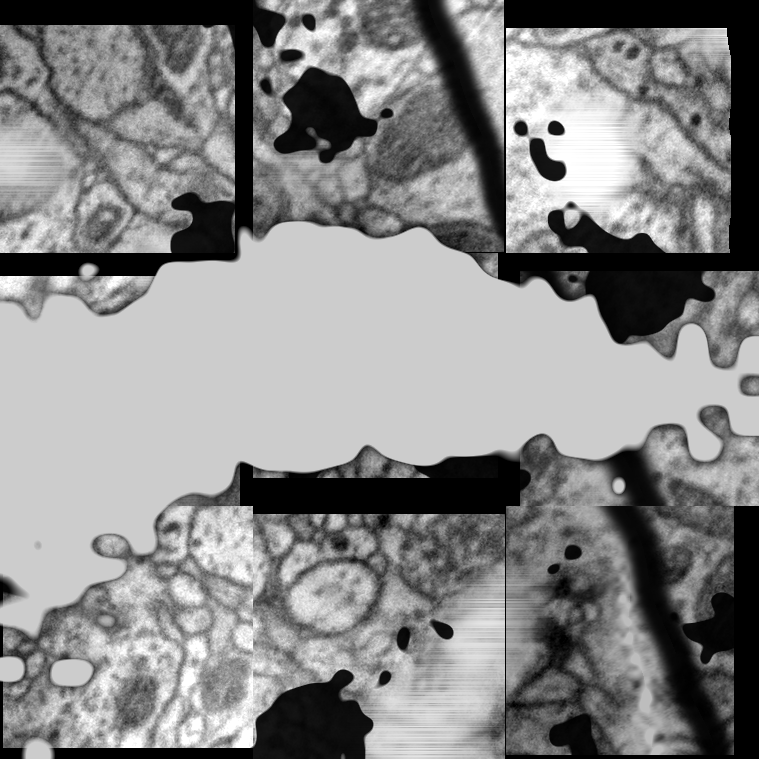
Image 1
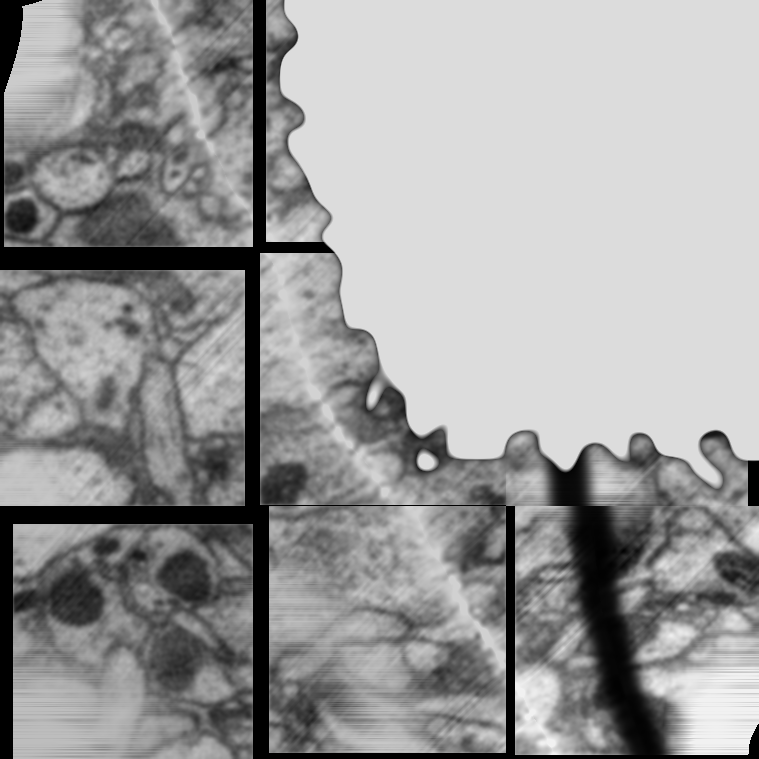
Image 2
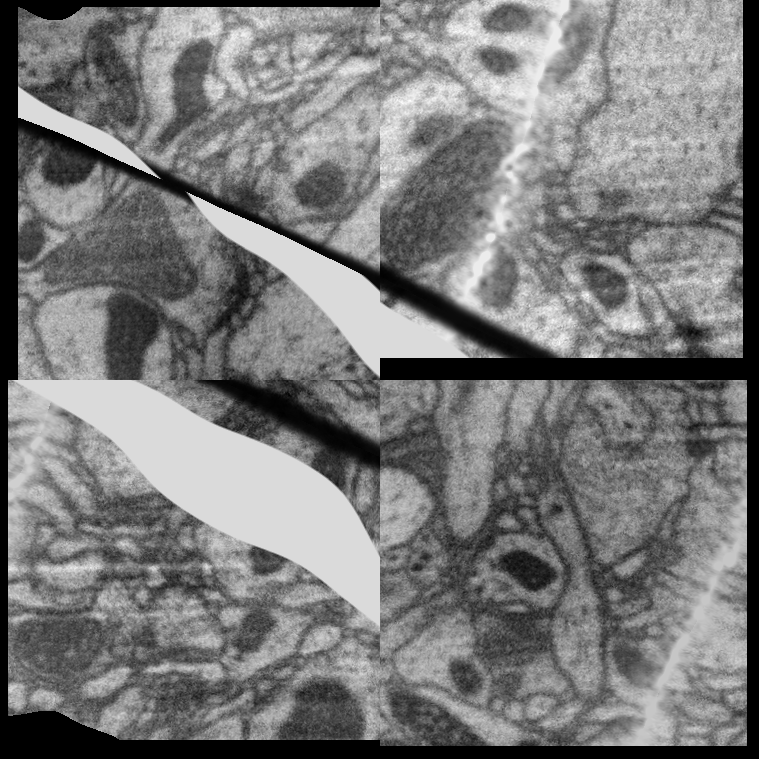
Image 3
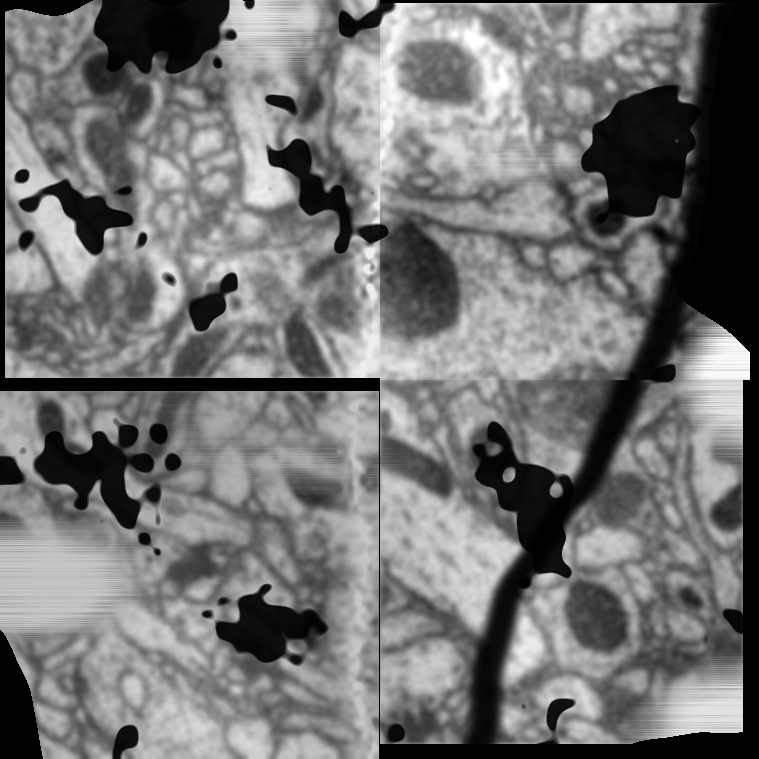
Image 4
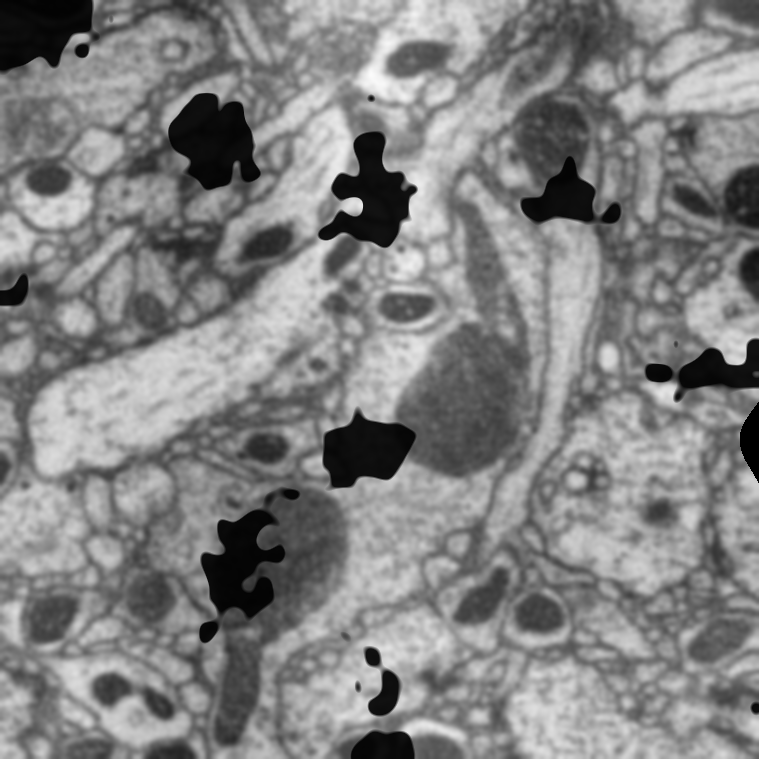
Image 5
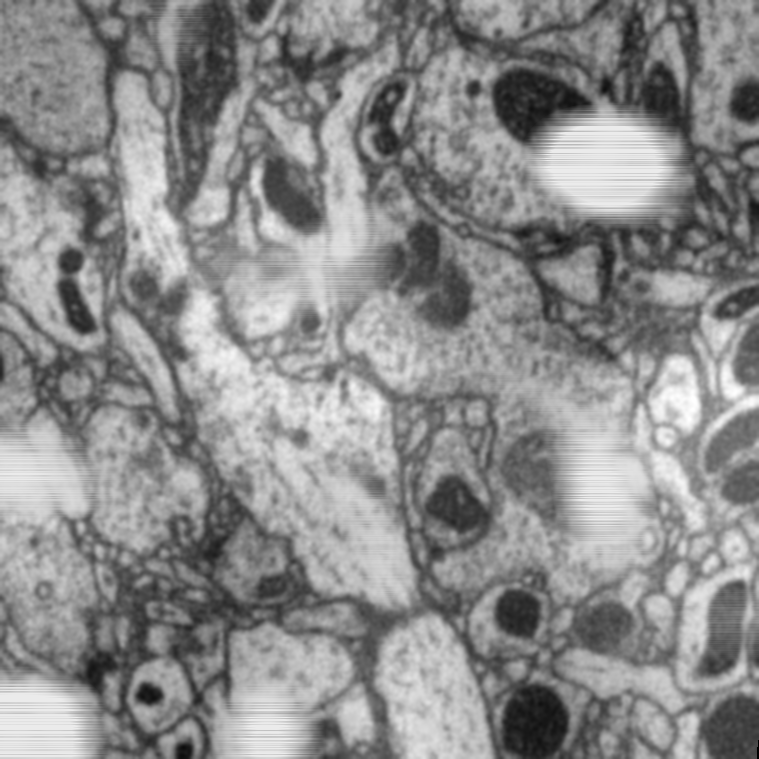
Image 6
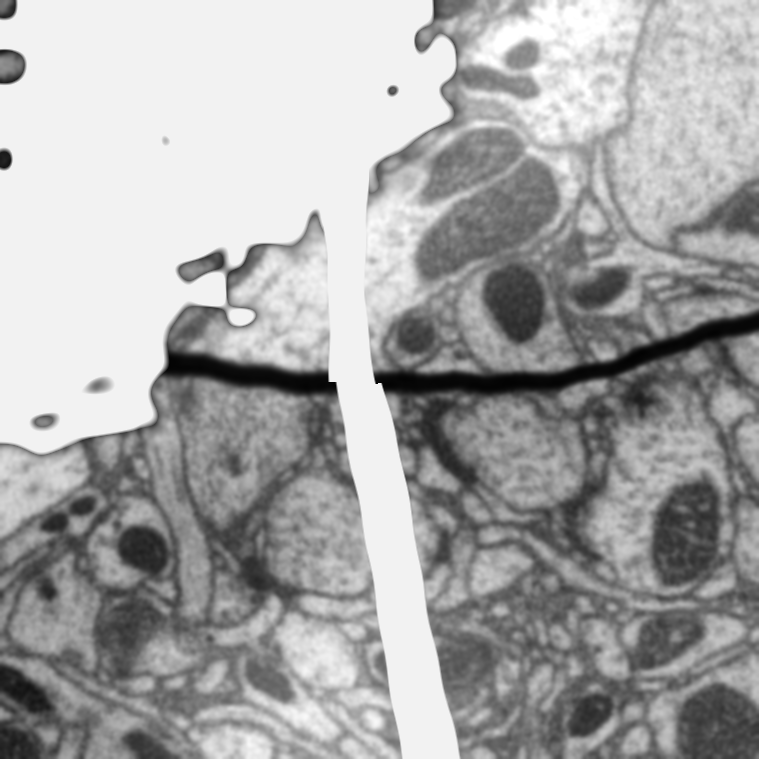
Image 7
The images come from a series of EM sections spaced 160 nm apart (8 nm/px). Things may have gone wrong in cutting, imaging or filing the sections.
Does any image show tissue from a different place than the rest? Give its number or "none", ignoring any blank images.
1

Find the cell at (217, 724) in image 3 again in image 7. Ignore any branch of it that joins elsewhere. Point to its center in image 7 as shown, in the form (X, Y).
(637, 742)

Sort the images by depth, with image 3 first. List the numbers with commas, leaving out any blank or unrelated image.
3, 7, 2, 6, 4, 5

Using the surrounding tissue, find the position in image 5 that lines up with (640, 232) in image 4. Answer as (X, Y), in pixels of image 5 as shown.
(460, 646)

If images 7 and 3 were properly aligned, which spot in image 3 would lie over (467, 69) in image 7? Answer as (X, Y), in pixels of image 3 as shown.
(419, 40)

